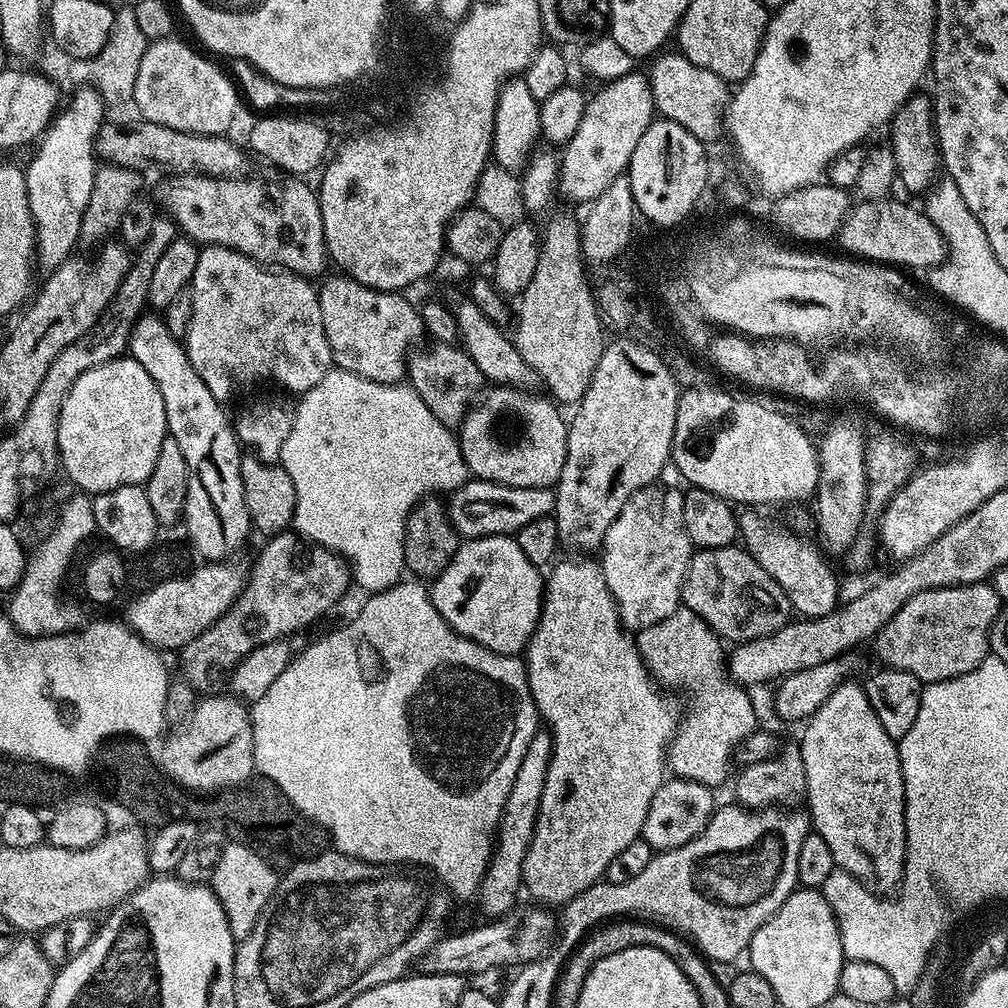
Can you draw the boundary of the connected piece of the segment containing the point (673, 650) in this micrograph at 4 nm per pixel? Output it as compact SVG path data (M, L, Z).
M679 606L668 618L663 618L662 621L637 631L635 637L636 649L640 651L642 662L657 685L668 690L685 688L686 691L696 695L692 700L692 705L683 713L678 731L666 749L666 764L671 775L681 780L705 784L713 790L719 789L719 784L724 784L728 780L728 771L732 768L732 760L734 764L738 749L747 740L749 734L757 731L758 728L756 708L752 705L750 697L712 696L715 692L723 690L724 680L726 681L726 648L724 652L723 646L725 645L721 637L716 635L715 630L707 625L703 618L683 606Z

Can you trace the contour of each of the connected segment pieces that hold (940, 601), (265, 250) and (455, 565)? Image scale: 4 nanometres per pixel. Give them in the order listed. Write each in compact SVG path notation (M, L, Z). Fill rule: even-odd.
M991 583L964 584L961 588L931 588L922 590L922 594L914 594L910 602L882 626L882 630L874 638L876 656L881 660L884 668L897 668L903 672L914 674L924 684L933 684L939 680L949 680L955 676L966 674L974 670L984 661L990 652L990 637L992 623L1002 607L1002 601Z
M253 174L245 175L243 178L235 180L227 180L221 176L178 176L173 175L160 188L160 204L159 207L163 209L167 215L171 216L172 221L176 223L177 229L183 235L189 236L191 240L196 241L197 245L207 246L210 244L217 244L223 248L229 248L235 252L241 252L244 256L256 261L258 264L271 266L276 270L283 270L292 272L295 276L303 276L305 278L313 278L324 268L324 260L326 264L326 249L324 247L324 227L322 226L322 210L320 209L319 195L305 182L303 179L290 176L287 174L272 174L276 176L252 176Z
M511 535L507 536L477 536L468 538L461 543L460 549L454 554L454 558L446 566L446 570L442 570L442 574L435 577L430 584L430 595L434 606L438 610L438 614L442 614L444 621L451 626L455 632L462 634L466 638L470 638L474 642L478 642L482 646L486 646L490 650L494 650L503 656L515 656L523 653L528 646L529 638L536 630L536 624L540 620L540 611L544 605L544 586L546 580L542 575L541 569L534 566L534 562L530 562L530 558L526 558L526 554L522 554L522 546L518 546L518 542Z

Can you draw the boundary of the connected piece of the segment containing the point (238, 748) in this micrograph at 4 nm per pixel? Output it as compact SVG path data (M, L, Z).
M232 694L216 695L197 699L196 707L183 723L173 727L176 729L172 733L169 731L154 751L154 763L159 771L180 787L200 794L224 790L220 788L231 790L246 784L253 779L256 767L249 705Z

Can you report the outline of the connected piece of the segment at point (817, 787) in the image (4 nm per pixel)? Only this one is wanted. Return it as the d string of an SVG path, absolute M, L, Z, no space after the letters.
M863 683L839 684L822 702L822 706L803 725L804 737L798 740L806 770L806 807L811 827L830 846L836 866L877 893L888 894L899 889L904 878L906 854L906 818L904 817L904 779L897 741L882 730L870 698L866 698Z

